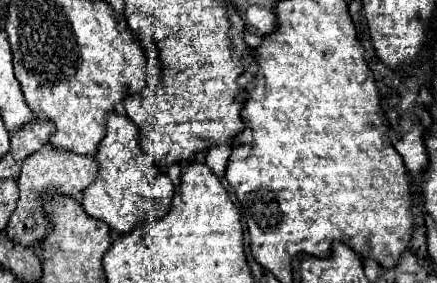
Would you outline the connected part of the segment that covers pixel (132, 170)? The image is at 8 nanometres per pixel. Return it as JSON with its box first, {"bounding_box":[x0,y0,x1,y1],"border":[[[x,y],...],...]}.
{"bounding_box":[83,113,169,235],"border":[[[111,113],[107,117],[107,135],[99,143],[97,151],[97,163],[99,163],[99,175],[91,187],[83,191],[83,209],[89,217],[95,217],[99,221],[105,221],[113,233],[123,235],[131,233],[135,227],[161,219],[169,211],[157,209],[157,203],[153,199],[153,181],[159,173],[153,159],[141,151],[139,147],[139,129],[131,119]]]}

